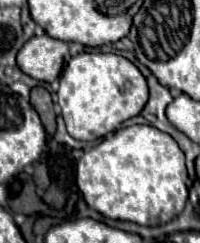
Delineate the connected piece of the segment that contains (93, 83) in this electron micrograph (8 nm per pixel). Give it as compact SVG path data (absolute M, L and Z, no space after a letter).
M82 52L74 56L60 76L56 94L68 134L76 140L98 140L112 134L124 120L140 114L148 102L146 78L130 60L116 54Z

